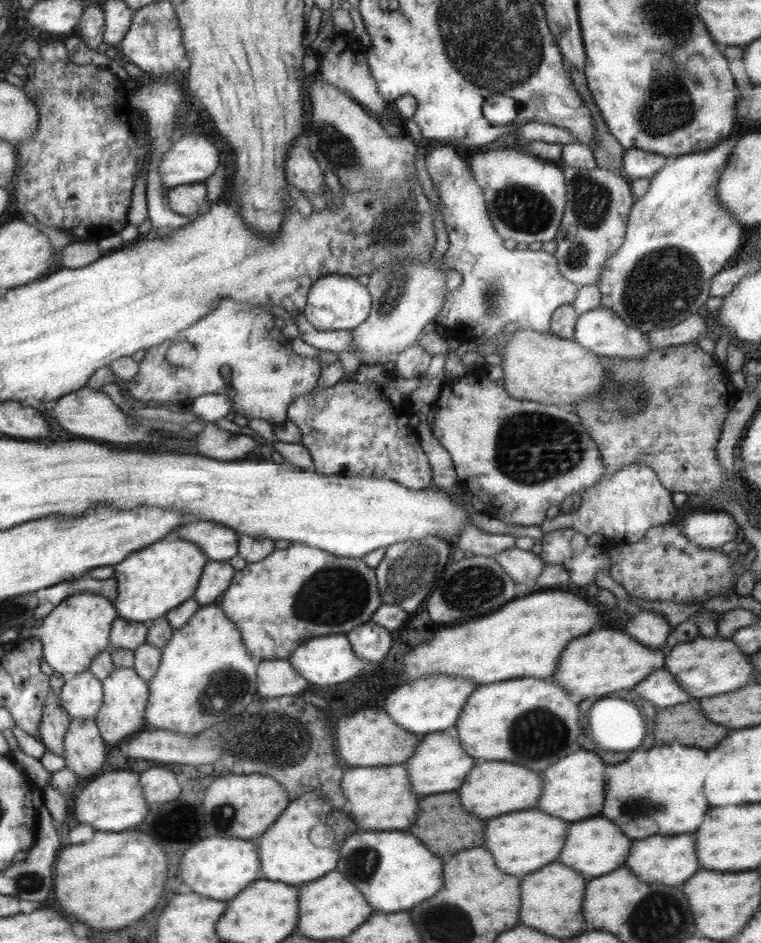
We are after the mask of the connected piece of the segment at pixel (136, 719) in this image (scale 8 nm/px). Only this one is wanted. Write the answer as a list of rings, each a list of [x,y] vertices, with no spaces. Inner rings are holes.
[[[114,668],[111,674],[101,681],[102,704],[95,715],[100,737],[111,746],[123,745],[136,733],[145,728],[144,711],[148,698],[148,683],[132,668]]]

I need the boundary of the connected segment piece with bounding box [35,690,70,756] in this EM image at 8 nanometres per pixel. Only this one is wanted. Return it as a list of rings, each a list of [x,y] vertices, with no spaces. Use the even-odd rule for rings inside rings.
[[[51,690],[43,702],[43,712],[35,737],[41,741],[41,744],[44,744],[47,752],[62,756],[64,736],[70,721],[65,718],[62,708],[59,708],[59,703],[59,695]]]

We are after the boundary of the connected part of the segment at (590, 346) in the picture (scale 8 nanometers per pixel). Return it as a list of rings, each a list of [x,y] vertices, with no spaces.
[[[601,306],[581,313],[574,324],[574,341],[598,356],[643,359],[652,346],[648,344],[645,332],[627,326],[612,310]]]

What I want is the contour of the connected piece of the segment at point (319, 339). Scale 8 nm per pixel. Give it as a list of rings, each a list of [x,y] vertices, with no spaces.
[[[296,314],[296,327],[298,328],[298,337],[313,346],[317,350],[326,350],[327,352],[341,352],[341,350],[350,350],[357,354],[358,358],[362,354],[352,345],[351,335],[349,330],[317,330],[311,323],[302,315]]]

